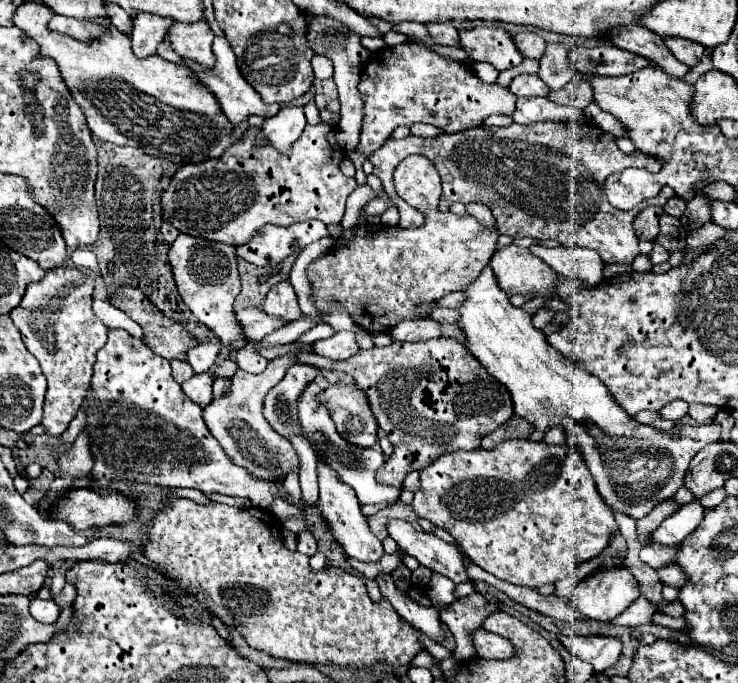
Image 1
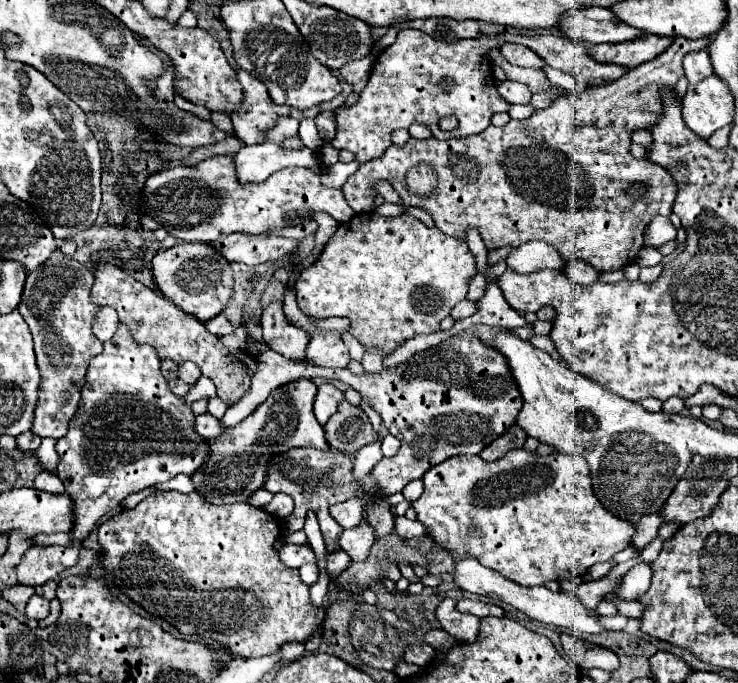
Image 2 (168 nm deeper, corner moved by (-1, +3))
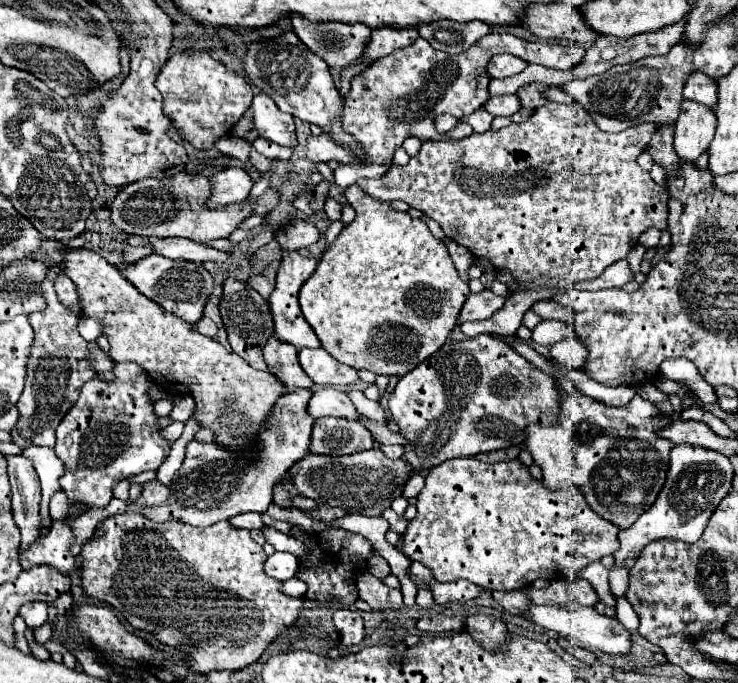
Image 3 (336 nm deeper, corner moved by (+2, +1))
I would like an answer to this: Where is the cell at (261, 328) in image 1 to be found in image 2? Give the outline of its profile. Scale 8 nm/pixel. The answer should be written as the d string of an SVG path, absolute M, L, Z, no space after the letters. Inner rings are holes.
M223 314L215 316L215 320L209 320L205 326L215 336L225 336L225 334L233 334L235 332L235 328L229 324L229 320Z

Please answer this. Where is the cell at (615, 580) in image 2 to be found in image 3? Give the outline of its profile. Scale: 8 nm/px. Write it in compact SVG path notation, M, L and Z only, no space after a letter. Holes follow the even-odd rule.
M622 596L618 598L618 604L616 604L616 618L624 624L626 630L636 630L638 628L638 616L634 614L634 608L630 606L630 602Z

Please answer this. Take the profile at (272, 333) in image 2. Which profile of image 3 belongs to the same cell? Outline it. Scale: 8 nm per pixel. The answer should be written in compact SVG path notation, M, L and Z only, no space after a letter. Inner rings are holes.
M270 336L270 340L264 346L264 360L268 362L268 370L280 382L284 382L288 390L312 388L314 382L300 368L298 350L292 344L286 344L276 336Z

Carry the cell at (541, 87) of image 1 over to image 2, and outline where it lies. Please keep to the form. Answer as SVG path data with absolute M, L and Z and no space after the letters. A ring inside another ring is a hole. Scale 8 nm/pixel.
M503 80L497 84L497 92L509 104L529 104L531 100L531 90L521 82Z

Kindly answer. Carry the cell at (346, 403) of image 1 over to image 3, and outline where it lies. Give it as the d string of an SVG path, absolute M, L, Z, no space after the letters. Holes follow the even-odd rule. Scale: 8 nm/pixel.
M320 418L312 430L312 452L342 456L374 448L374 438L364 424L348 418Z

